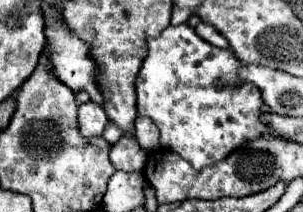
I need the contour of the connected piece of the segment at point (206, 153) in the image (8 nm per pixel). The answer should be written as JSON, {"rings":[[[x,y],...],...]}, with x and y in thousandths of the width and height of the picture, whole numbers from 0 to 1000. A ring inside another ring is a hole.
{"rings":[[[617,108],[558,118],[525,175],[485,184],[485,269],[472,278],[472,307],[446,373],[452,533],[472,552],[492,552],[518,590],[518,608],[531,627],[531,646],[525,646],[531,703],[597,731],[644,797],[670,797],[670,788],[710,778],[723,750],[743,750],[776,703],[789,703],[795,684],[809,684],[835,656],[888,637],[888,646],[921,646],[921,656],[947,665],[934,637],[921,637],[914,618],[881,599],[881,571],[868,561],[875,486],[861,467],[861,429],[828,392],[789,382],[789,325],[795,325],[795,288],[769,259],[762,222],[723,231],[696,203],[677,203],[644,156],[644,137],[624,127]],[[736,344],[782,344],[782,401],[762,392],[756,373],[743,373]]]}

